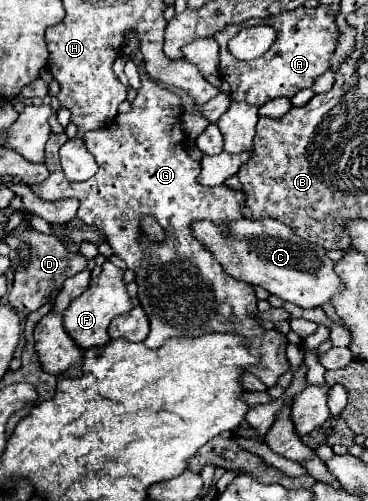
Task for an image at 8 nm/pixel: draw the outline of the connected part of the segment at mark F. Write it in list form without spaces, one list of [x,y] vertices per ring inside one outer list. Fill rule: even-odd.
[[[106,260],[103,263],[103,273],[97,279],[93,279],[89,289],[83,295],[79,295],[77,299],[73,299],[71,305],[63,311],[63,327],[73,337],[77,347],[81,347],[85,351],[87,349],[101,351],[101,347],[109,341],[107,327],[109,327],[111,319],[131,311],[133,305],[125,291],[125,283],[121,279],[121,275],[123,275],[123,271],[119,267],[115,267],[111,261]]]

